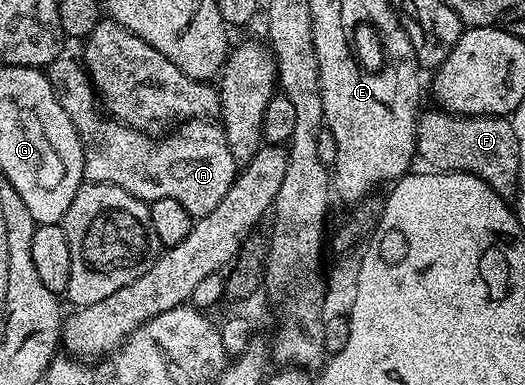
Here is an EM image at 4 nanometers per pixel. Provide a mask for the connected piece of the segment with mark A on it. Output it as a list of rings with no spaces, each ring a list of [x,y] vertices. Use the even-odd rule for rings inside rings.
[[[60,54],[47,65],[46,71],[53,88],[56,89],[58,102],[62,102],[62,110],[66,110],[70,122],[74,122],[74,130],[78,132],[80,146],[84,151],[84,175],[91,183],[113,184],[134,194],[134,198],[145,202],[160,198],[174,198],[179,205],[185,207],[192,218],[210,214],[210,210],[214,210],[214,206],[218,206],[218,202],[226,198],[226,190],[230,190],[230,186],[236,181],[238,162],[232,156],[230,146],[226,142],[226,134],[219,123],[208,118],[185,120],[177,123],[169,131],[173,131],[169,136],[155,140],[147,131],[132,128],[129,124],[102,114],[92,81],[89,80],[83,63],[77,57],[75,60],[72,56]]]

